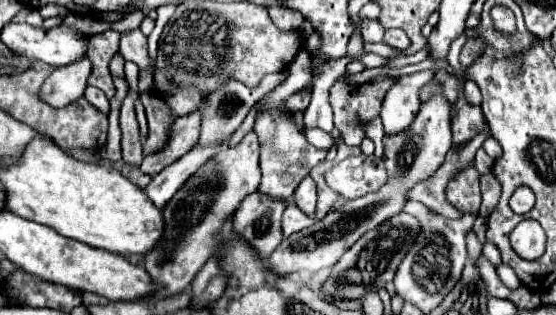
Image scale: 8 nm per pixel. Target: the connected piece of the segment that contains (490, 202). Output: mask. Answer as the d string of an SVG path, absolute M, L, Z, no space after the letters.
M493 173L481 175L479 183L481 183L481 195L483 195L481 217L487 219L491 215L491 211L493 211L493 207L497 205L497 201L501 199L501 183L497 183L497 177Z

